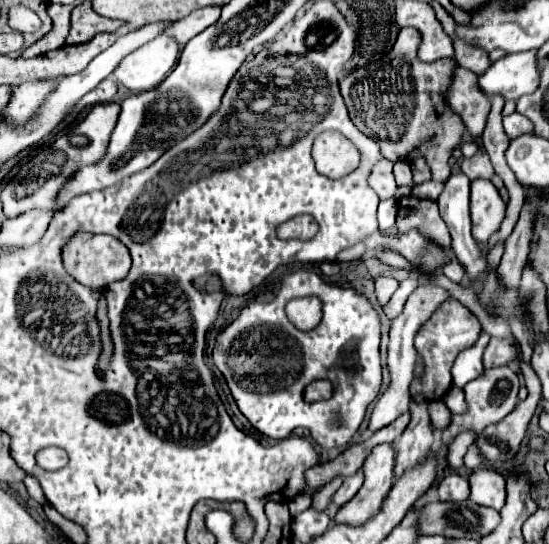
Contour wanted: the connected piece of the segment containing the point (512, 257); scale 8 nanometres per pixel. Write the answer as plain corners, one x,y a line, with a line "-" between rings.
527,203
521,211
521,217
511,233
511,237
505,241
505,253
499,263
499,281
505,289
517,289
521,271
527,265
529,255
529,241
533,235
533,207

